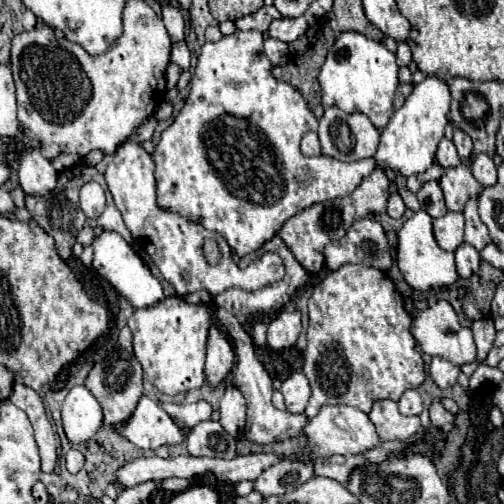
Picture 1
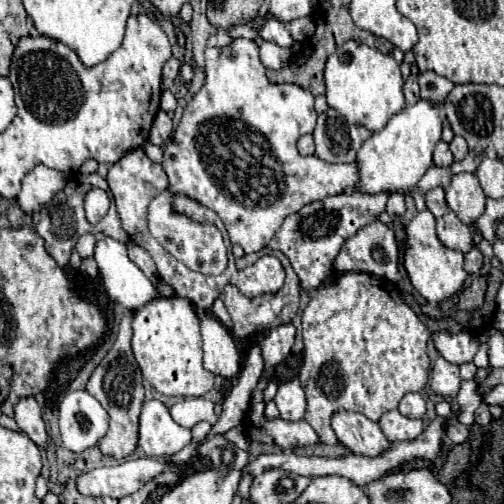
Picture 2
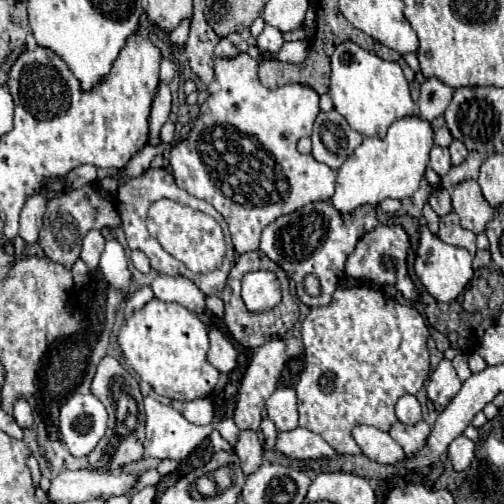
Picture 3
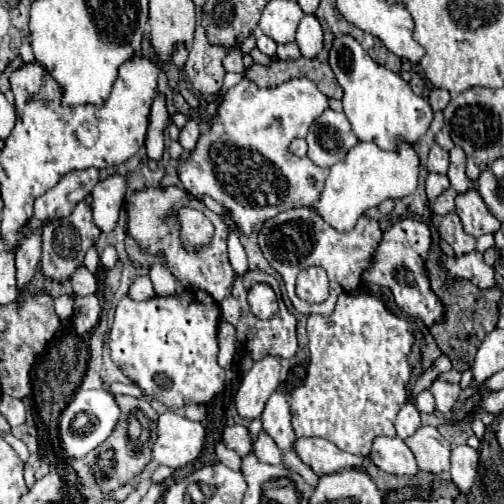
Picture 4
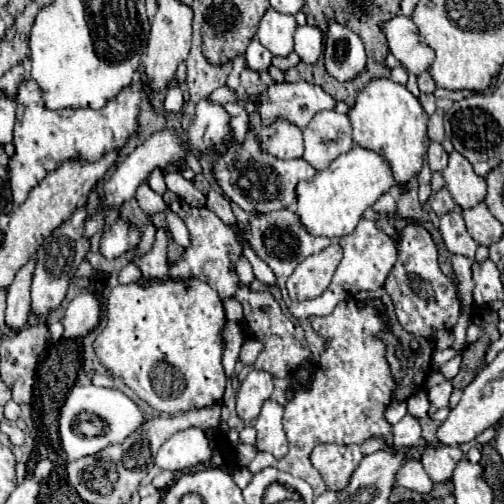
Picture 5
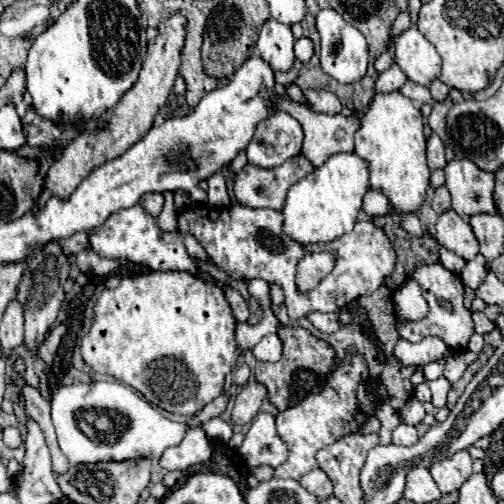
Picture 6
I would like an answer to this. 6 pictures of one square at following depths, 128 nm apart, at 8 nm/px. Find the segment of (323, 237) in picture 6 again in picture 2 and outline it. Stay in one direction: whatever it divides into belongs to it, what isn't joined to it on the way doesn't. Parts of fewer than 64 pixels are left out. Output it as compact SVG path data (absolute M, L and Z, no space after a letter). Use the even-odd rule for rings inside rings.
M420 98L416 104L406 106L400 114L394 114L384 130L374 132L360 148L360 156L356 160L360 168L360 180L356 184L362 192L408 192L416 186L416 182L426 174L426 170L434 164L432 152L436 142L442 138L442 120L440 120L440 104L434 100Z

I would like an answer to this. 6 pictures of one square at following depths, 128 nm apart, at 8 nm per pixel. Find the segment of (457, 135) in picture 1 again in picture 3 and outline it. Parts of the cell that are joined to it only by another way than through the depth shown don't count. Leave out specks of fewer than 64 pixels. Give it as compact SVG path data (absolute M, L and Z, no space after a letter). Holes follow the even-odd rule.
M454 140L450 144L450 154L452 154L452 164L462 164L464 158L468 156L468 150L466 150L466 146L460 140Z

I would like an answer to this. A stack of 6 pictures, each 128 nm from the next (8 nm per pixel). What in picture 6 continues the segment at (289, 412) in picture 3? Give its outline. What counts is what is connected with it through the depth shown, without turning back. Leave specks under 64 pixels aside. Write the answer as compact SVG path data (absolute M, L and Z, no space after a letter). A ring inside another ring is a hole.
M260 412L250 424L246 440L238 452L240 456L244 454L242 458L248 466L280 466L288 458L288 448L276 432L276 416L270 412Z

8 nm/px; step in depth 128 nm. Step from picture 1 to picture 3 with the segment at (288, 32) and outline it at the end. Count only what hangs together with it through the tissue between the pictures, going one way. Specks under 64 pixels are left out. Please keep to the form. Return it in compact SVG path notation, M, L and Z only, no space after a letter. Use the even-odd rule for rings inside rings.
M266 24L262 34L258 36L256 44L258 44L260 52L278 52L282 48L282 44L284 44L284 38L282 38L282 32L278 28Z

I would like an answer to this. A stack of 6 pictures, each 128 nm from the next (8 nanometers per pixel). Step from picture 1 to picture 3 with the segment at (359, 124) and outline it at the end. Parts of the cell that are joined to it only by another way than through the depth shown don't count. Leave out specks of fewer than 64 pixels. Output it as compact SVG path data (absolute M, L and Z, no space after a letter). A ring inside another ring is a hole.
M336 110L318 114L312 132L312 156L318 162L340 168L360 144L362 134L352 130Z

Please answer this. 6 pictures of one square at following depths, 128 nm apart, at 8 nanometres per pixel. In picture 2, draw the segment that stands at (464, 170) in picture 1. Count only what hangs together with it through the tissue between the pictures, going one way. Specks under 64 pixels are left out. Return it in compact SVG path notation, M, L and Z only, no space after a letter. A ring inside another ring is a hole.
M454 174L446 186L446 202L464 224L472 224L484 212L486 194L474 174Z

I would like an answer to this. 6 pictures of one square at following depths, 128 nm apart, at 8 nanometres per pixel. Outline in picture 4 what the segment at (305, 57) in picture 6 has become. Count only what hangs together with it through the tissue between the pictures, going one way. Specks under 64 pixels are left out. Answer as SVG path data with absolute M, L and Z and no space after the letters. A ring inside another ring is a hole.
M306 14L298 26L296 42L300 46L302 56L312 58L322 50L322 28L314 14Z

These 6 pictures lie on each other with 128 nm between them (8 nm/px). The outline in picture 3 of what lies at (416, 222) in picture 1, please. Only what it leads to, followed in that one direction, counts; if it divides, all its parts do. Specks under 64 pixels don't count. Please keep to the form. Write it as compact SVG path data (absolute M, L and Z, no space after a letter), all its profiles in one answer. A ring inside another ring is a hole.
M424 218L418 220L420 222L420 240L418 240L418 250L416 250L416 260L414 260L414 272L418 276L418 280L422 282L422 286L426 288L426 292L438 300L438 302L452 302L456 300L458 294L464 292L466 284L470 282L474 270L472 270L472 256L468 250L464 248L456 248L450 246L446 242L442 242L436 234L430 232L428 224Z

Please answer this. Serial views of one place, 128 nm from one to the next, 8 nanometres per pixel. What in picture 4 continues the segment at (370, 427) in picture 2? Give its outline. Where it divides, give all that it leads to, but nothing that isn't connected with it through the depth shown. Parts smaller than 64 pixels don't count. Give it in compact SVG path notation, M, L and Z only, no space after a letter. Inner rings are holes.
M376 436L372 442L370 460L384 472L396 476L414 476L418 472L414 454L410 448L396 436Z

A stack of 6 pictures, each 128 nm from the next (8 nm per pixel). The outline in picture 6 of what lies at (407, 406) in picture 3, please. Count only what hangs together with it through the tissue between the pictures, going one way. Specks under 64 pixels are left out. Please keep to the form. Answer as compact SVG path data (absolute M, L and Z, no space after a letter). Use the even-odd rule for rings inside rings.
M400 422L398 428L392 434L392 444L400 444L400 446L412 446L418 442L418 432L414 426Z

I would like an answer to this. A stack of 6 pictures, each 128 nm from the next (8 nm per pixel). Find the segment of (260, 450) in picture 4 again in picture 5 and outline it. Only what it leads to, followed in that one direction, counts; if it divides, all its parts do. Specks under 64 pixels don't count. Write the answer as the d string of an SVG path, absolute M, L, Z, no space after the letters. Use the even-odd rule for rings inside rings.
M258 452L258 454L256 454L256 458L250 462L248 470L254 474L254 472L258 472L260 468L266 468L266 466L276 466L276 464L278 464L278 460L276 460L270 452Z

